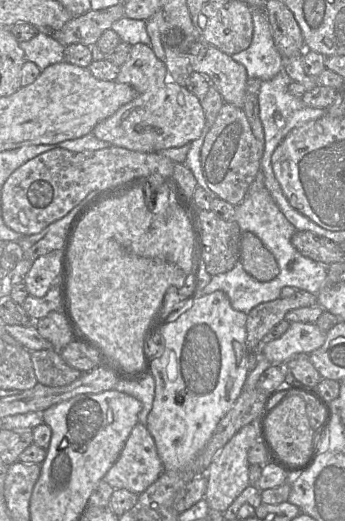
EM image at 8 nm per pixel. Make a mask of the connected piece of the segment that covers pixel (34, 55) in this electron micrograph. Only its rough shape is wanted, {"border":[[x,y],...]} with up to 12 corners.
{"border":[[42,31],[19,42],[27,61],[43,71],[64,61],[64,48]]}

